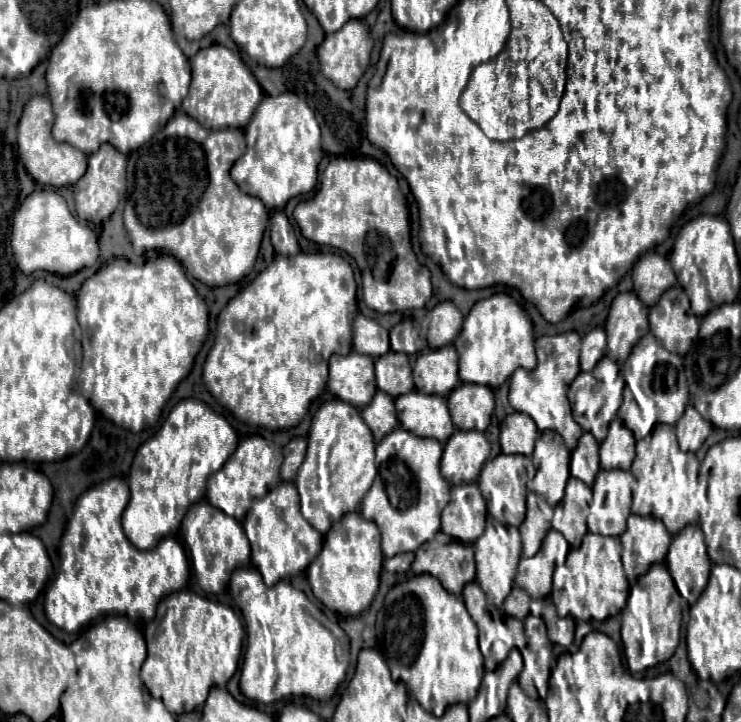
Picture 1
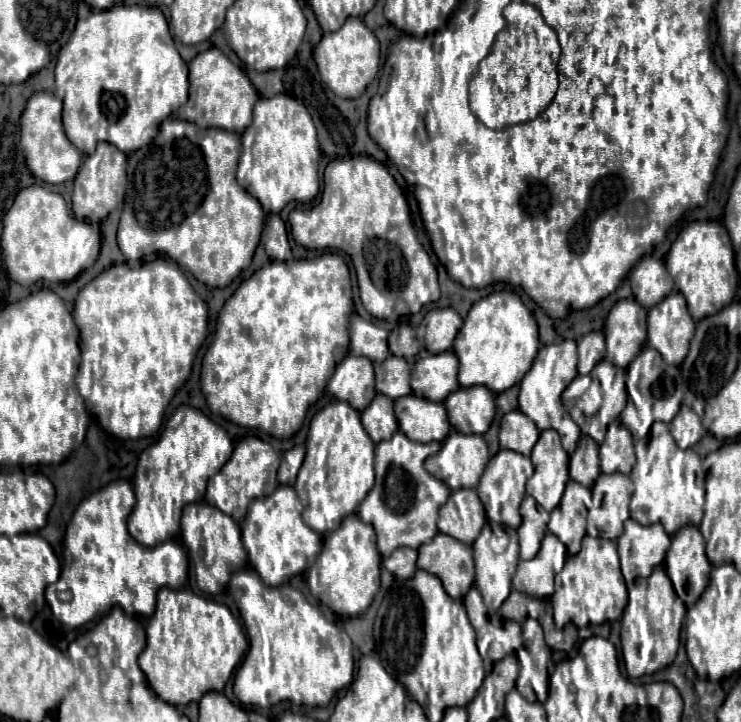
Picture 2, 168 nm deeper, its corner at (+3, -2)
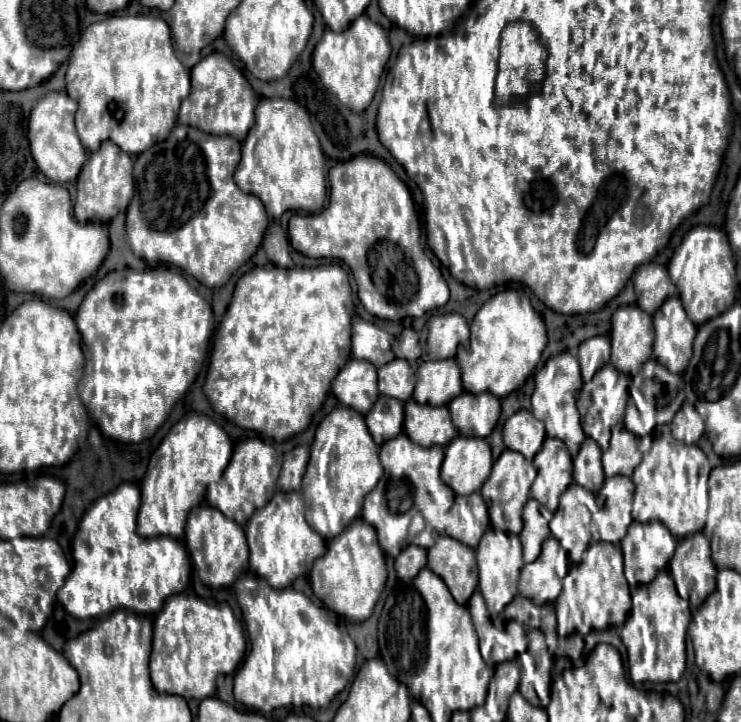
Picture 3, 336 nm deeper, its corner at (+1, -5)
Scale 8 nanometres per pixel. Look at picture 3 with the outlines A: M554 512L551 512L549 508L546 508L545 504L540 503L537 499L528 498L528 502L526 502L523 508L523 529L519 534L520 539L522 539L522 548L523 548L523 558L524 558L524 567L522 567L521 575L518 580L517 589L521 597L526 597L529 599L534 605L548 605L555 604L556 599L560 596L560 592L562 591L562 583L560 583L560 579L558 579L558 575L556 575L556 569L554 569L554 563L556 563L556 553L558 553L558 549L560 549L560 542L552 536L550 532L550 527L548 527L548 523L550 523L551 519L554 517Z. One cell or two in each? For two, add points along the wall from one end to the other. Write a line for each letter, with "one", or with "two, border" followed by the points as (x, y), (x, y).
A: two, border (551, 536), (541, 545), (539, 555), (531, 562), (525, 564)

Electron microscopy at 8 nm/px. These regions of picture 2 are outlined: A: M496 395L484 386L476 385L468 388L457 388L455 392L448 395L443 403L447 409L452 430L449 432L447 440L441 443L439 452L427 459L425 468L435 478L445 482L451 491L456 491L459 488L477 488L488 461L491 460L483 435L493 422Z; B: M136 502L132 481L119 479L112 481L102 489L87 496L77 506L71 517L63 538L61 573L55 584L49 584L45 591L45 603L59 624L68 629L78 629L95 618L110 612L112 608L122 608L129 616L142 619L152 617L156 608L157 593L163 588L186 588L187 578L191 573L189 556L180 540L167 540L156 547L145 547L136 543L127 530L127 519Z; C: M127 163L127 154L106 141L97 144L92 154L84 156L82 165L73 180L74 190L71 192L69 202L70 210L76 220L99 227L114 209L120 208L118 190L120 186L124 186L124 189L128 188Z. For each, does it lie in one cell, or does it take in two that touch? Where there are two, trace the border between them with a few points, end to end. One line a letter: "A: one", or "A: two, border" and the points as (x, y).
A: two, border (452, 429), (455, 428), (458, 431), (474, 432), (482, 435)
B: one
C: one

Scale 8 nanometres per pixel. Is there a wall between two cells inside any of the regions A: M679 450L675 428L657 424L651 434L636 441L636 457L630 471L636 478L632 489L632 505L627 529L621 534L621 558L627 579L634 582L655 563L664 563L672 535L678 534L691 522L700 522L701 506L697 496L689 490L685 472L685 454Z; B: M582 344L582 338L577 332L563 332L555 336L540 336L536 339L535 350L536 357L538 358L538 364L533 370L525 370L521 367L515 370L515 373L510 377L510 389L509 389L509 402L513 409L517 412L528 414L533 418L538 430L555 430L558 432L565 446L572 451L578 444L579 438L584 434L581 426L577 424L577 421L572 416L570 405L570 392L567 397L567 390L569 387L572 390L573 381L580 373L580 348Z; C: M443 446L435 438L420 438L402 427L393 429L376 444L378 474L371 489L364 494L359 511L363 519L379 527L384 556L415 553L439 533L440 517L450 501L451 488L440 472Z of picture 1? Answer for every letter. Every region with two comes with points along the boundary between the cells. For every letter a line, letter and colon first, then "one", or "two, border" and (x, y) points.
A: two, border (631, 513), (656, 517), (671, 535)
B: one
C: one

